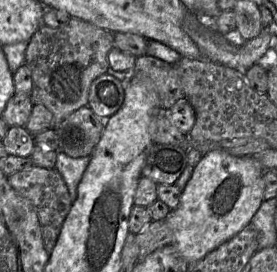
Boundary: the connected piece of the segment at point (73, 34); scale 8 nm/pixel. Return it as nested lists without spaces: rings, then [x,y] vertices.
[[[71,18],[66,24],[56,28],[42,25],[30,38],[25,53],[25,64],[32,75],[30,97],[34,104],[44,105],[53,114],[52,128],[58,126],[71,113],[88,105],[92,82],[106,74],[110,67],[108,54],[114,48],[113,40],[114,33],[77,18]]]

